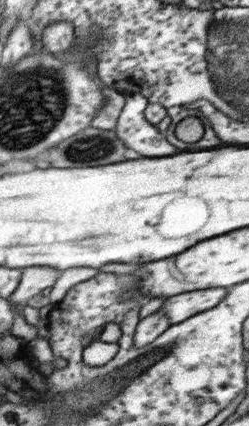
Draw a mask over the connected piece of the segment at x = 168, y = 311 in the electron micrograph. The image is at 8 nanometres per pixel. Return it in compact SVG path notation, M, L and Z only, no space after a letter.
M203 289L203 291L179 293L179 297L166 298L160 309L171 321L171 325L175 325L217 306L225 295L227 289Z

